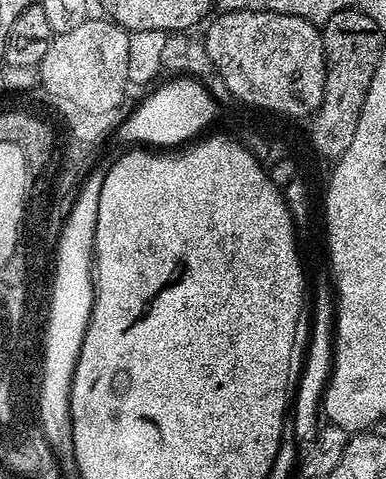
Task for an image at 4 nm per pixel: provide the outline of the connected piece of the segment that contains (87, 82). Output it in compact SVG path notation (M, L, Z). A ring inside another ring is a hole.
M90 17L71 33L54 35L40 65L44 91L67 93L74 102L91 111L108 111L121 97L122 84L129 78L130 32L108 17Z

